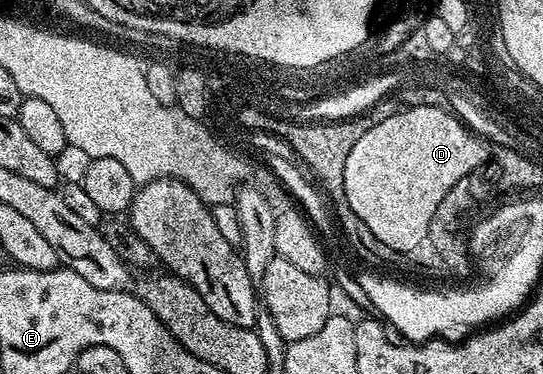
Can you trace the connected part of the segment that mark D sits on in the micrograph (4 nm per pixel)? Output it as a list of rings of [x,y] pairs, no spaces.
[[[436,104],[411,105],[401,109],[395,115],[384,117],[375,123],[375,127],[371,127],[371,131],[363,131],[363,135],[355,142],[355,147],[351,147],[351,155],[347,155],[347,167],[343,167],[343,187],[347,191],[347,203],[351,203],[351,211],[355,211],[362,225],[378,237],[379,243],[395,243],[397,253],[400,249],[411,249],[414,239],[423,235],[423,223],[429,218],[431,203],[436,203],[439,195],[445,193],[449,185],[453,185],[453,180],[461,176],[463,170],[471,168],[471,163],[478,162],[483,153],[483,150],[479,148],[481,140],[482,138],[472,132],[458,116],[447,109],[440,109]]]

